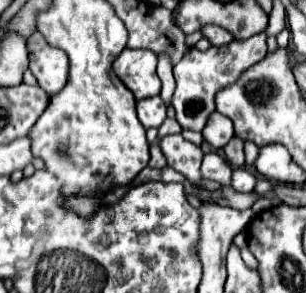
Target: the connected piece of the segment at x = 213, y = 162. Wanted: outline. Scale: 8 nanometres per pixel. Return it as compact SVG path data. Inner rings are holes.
M206 153L202 159L202 177L218 181L222 185L230 185L230 173L232 169L226 165L226 161L218 153Z

